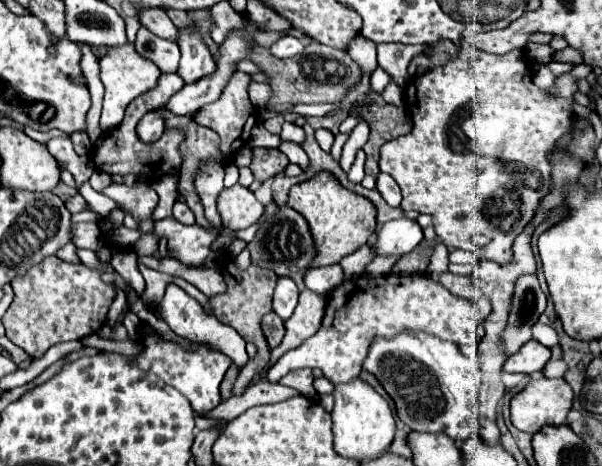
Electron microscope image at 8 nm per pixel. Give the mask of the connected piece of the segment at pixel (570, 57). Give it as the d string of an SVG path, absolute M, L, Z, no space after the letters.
M571 47L559 51L559 53L553 53L553 59L559 61L559 63L571 63L571 65L579 65L581 63L581 53L573 51Z

